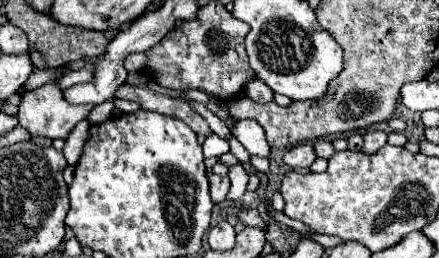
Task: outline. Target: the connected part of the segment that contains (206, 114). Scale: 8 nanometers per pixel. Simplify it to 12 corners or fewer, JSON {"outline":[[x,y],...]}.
{"outline":[[195,100],[189,104],[206,120],[214,133],[228,138],[230,130],[225,123]]}

